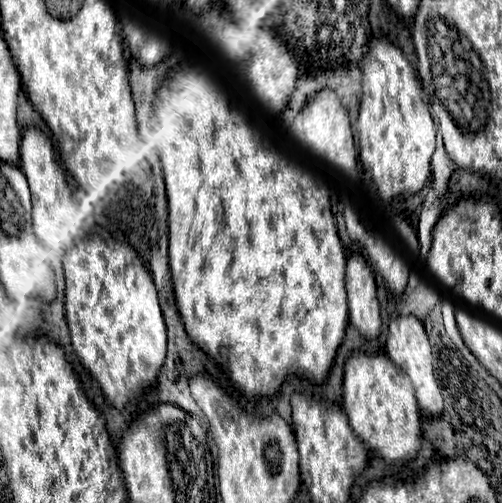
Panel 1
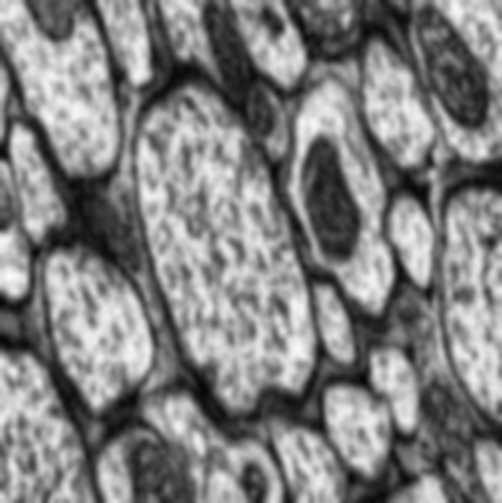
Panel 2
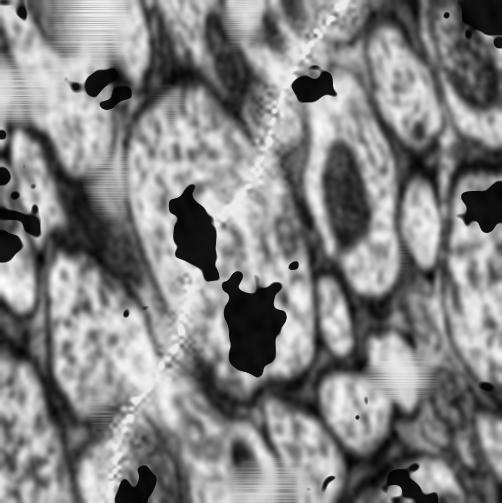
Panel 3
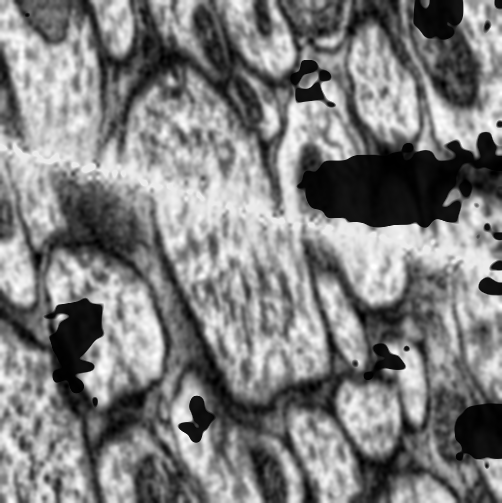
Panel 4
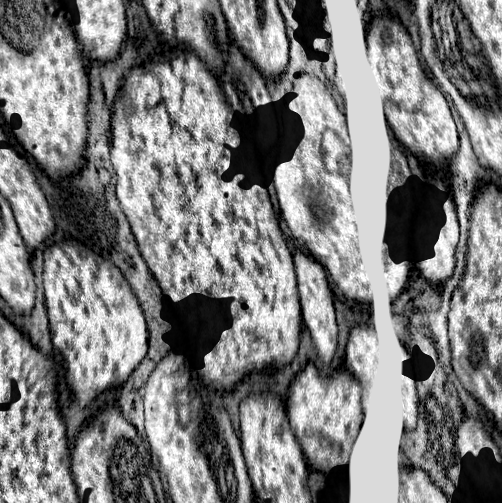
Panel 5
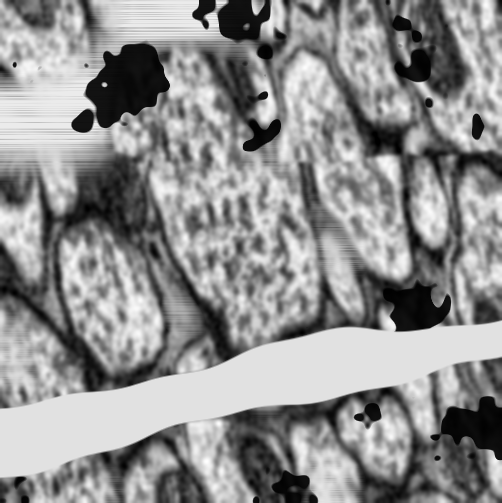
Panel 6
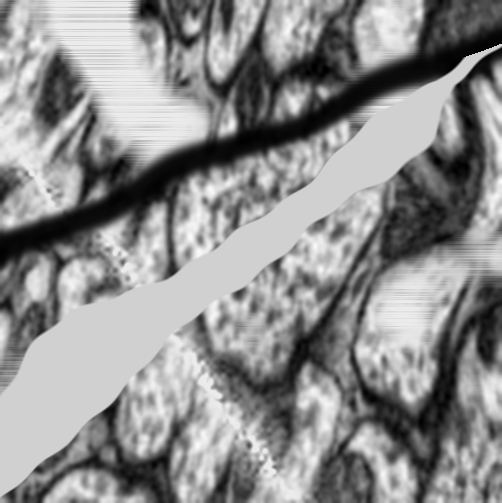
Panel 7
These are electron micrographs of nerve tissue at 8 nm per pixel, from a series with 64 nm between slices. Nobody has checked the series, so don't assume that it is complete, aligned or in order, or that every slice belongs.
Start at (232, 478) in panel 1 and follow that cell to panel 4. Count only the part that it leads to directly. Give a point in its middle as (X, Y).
(260, 496)

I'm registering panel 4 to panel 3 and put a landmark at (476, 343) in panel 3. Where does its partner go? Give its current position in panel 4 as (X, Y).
(488, 358)

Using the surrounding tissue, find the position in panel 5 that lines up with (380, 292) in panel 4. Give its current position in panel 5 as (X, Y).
(356, 285)

